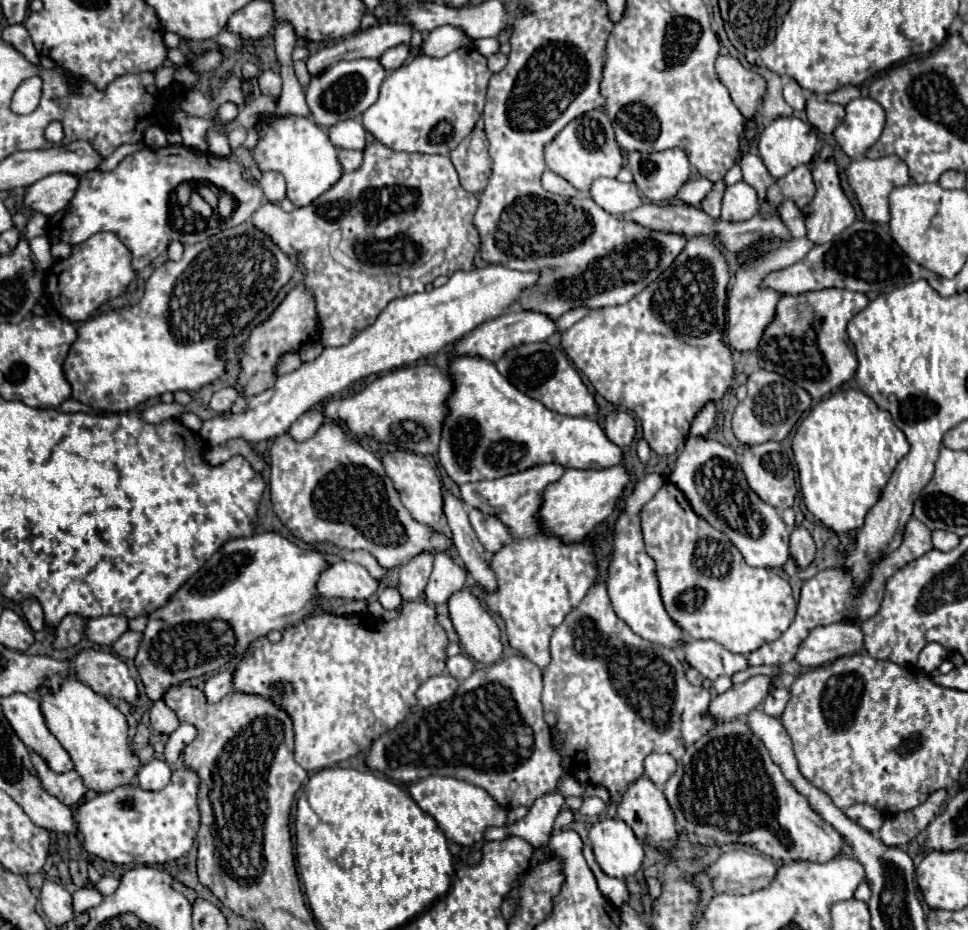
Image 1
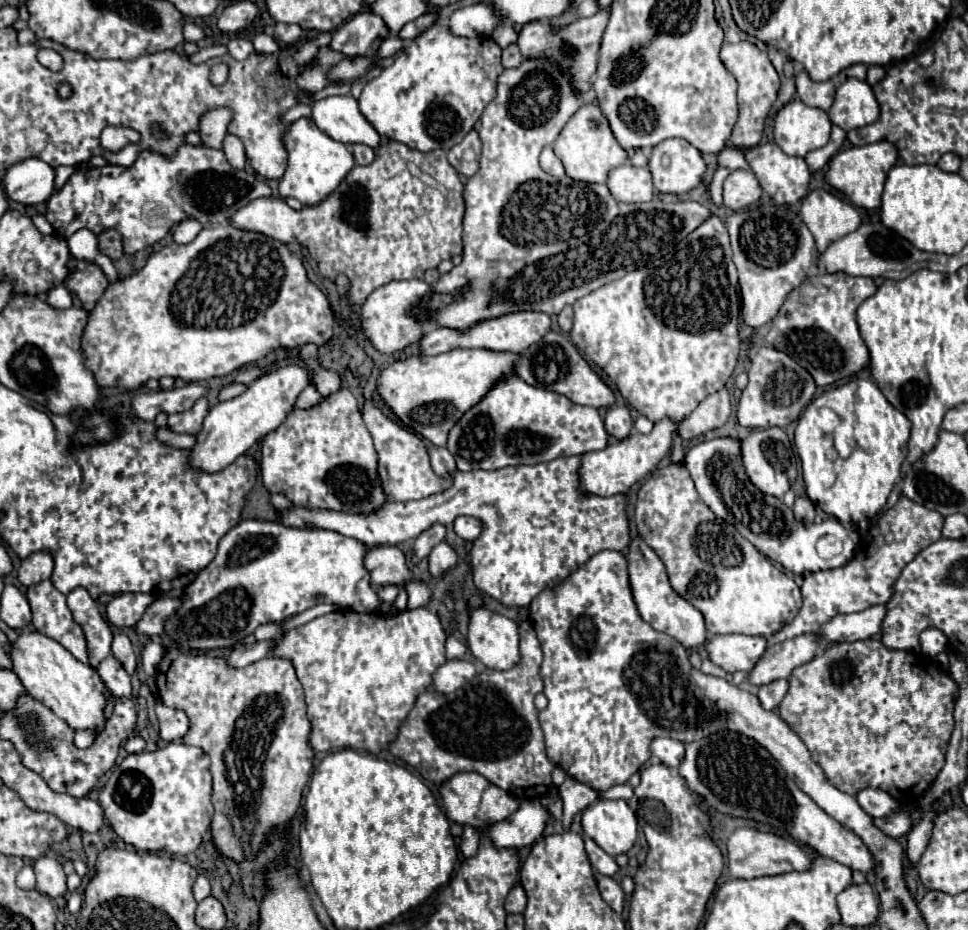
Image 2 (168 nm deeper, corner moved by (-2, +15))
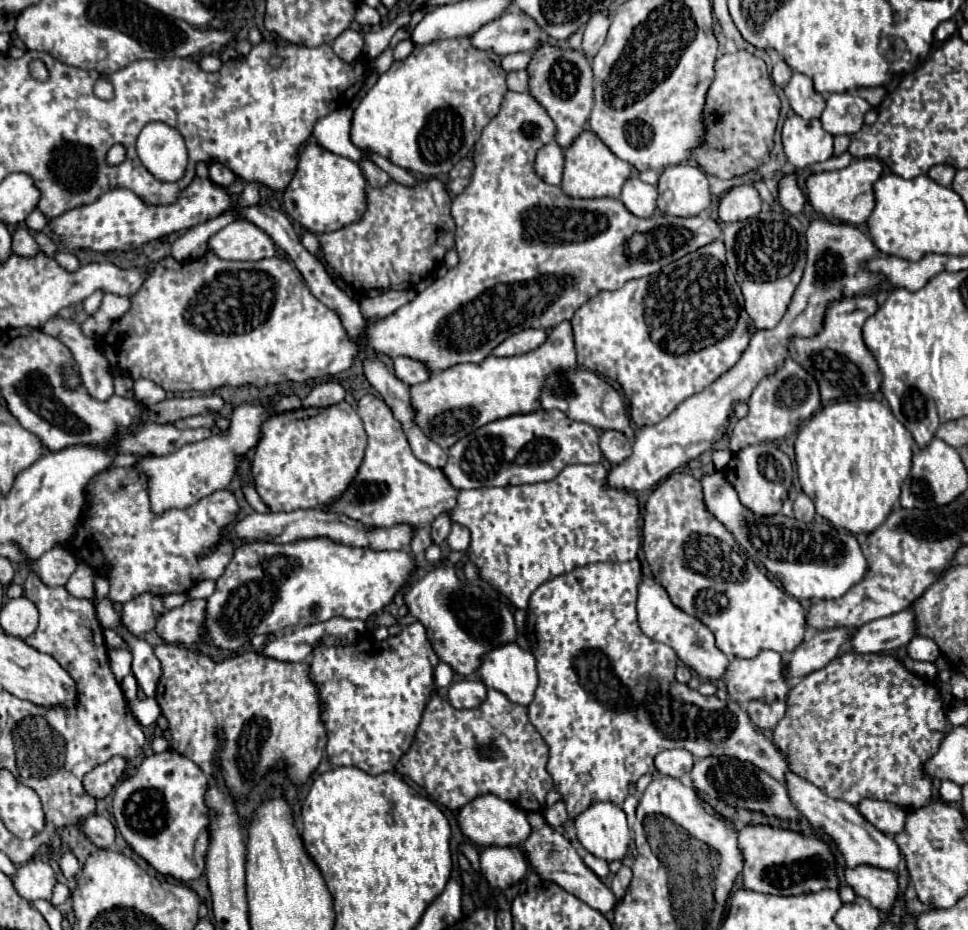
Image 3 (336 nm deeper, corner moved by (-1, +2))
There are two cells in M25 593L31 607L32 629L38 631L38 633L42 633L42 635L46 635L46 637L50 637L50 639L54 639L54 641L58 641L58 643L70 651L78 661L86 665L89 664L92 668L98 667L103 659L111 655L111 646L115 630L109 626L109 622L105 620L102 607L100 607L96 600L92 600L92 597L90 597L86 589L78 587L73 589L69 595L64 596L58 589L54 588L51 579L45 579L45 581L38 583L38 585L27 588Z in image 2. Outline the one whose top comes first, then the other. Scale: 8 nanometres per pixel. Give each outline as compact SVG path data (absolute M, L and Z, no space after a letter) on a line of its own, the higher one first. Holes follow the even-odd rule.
M45 579L45 581L38 583L38 585L27 588L25 593L31 607L32 629L38 631L38 633L42 633L42 635L46 635L46 637L50 637L50 639L54 639L54 641L58 641L58 643L70 651L78 661L88 665L89 651L87 650L87 641L84 637L84 631L82 631L80 625L74 622L72 613L67 605L67 596L64 596L58 589L54 588L51 579Z
M83 587L73 589L67 595L67 605L74 622L80 625L87 641L89 665L98 667L103 659L111 655L114 628L105 620L102 607L92 600Z

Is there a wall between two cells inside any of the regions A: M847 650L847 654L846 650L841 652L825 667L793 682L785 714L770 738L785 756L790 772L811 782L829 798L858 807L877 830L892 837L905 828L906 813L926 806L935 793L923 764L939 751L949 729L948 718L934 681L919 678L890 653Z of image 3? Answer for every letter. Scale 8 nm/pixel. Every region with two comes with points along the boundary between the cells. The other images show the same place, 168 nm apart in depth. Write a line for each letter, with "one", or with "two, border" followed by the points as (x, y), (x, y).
A: two, border (858, 806), (865, 797), (870, 797), (890, 801), (898, 805), (905, 813)

